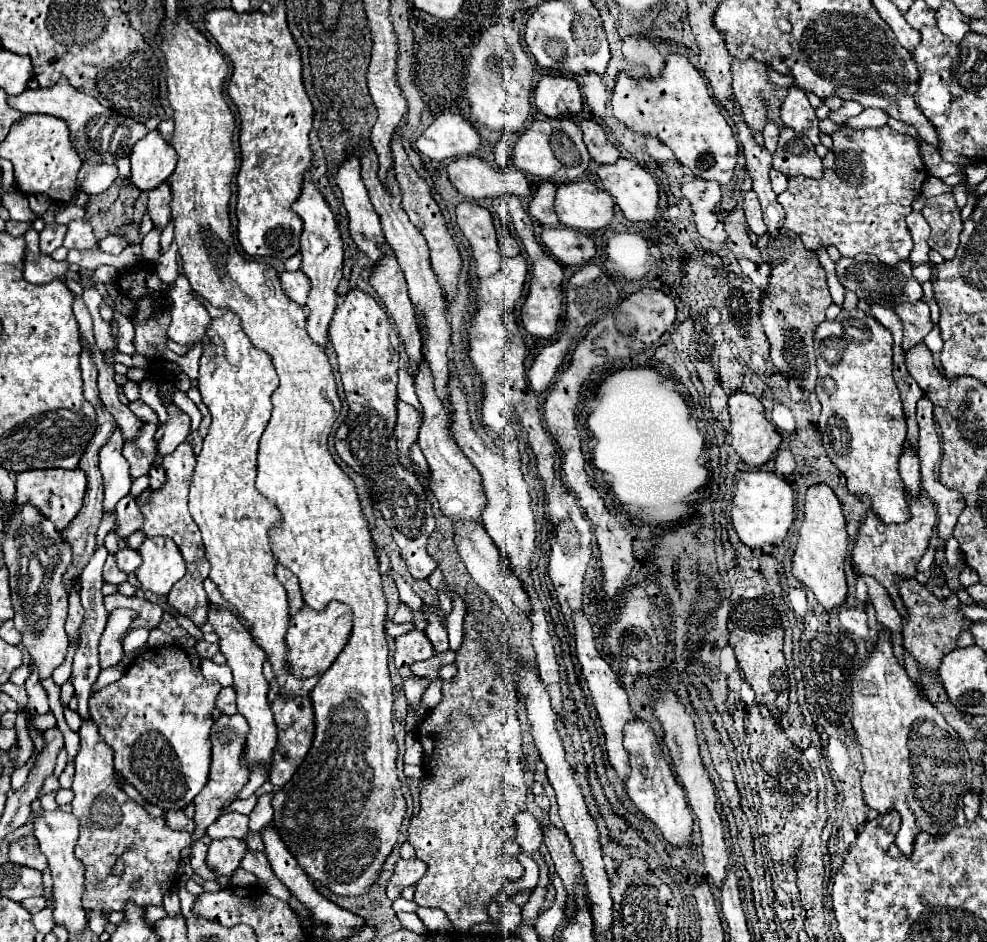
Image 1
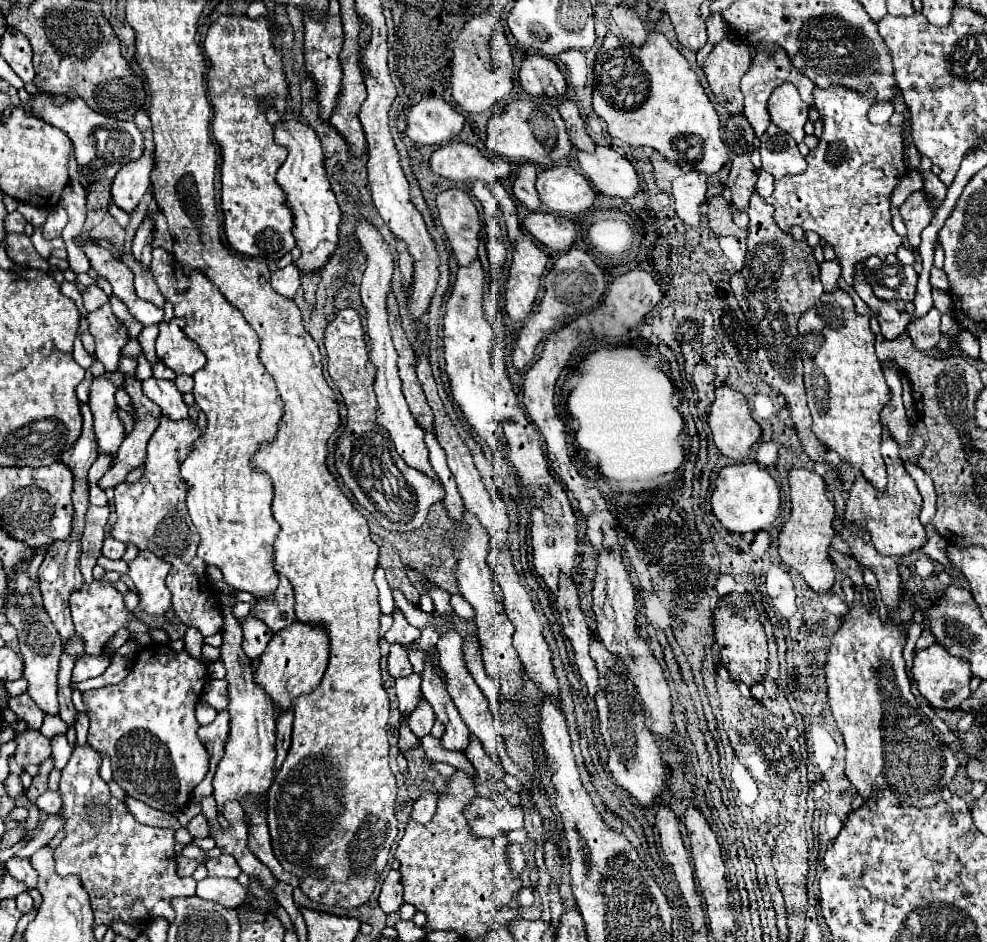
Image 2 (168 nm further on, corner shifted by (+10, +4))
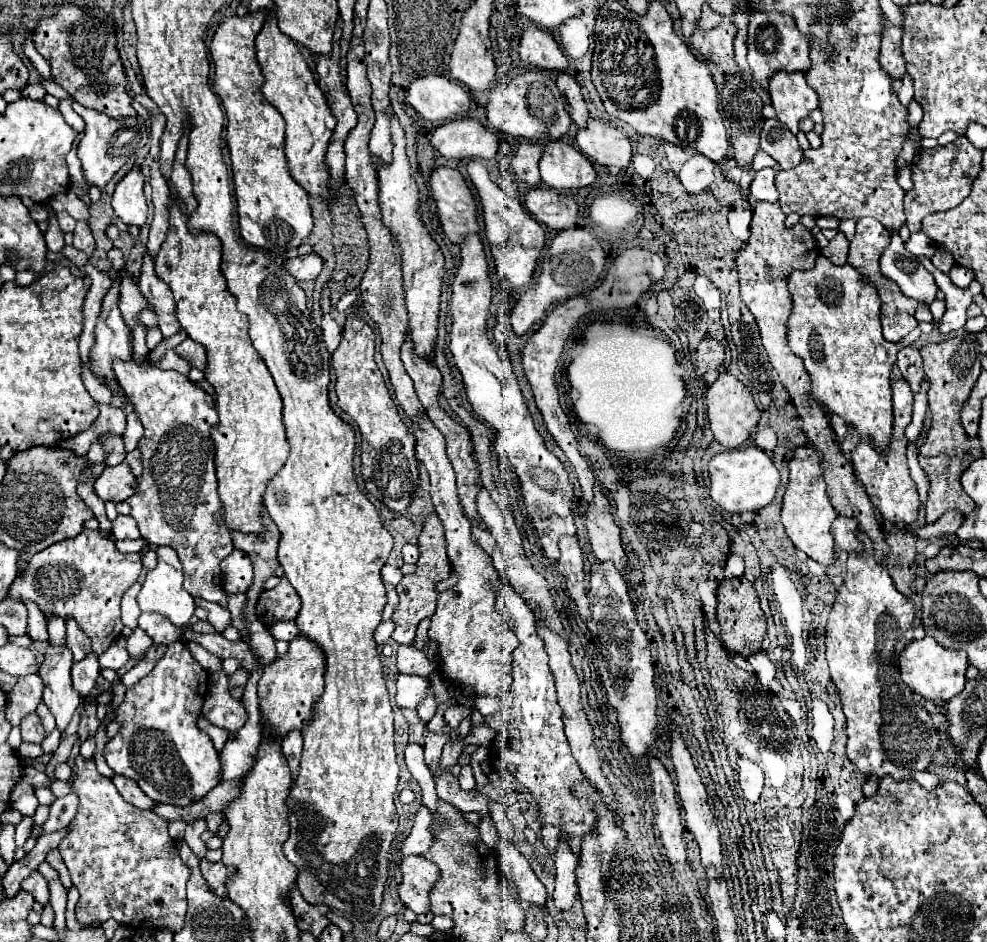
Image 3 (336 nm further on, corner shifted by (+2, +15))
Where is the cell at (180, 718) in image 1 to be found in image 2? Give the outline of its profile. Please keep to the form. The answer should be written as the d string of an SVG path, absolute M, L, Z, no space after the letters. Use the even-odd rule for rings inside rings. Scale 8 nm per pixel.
M150 643L146 645L134 661L128 677L116 685L102 689L92 689L82 695L90 717L88 743L110 757L114 781L132 797L164 813L178 813L182 805L190 801L192 789L208 773L208 755L198 739L196 705L206 685L206 665L194 659L186 651L172 651L168 645Z

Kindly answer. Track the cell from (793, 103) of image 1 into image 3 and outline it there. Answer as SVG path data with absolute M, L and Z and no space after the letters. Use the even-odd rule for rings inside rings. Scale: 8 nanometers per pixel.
M774 72L768 80L770 100L776 110L776 118L788 126L792 134L798 134L800 118L806 118L818 108L818 96L808 86L802 72Z

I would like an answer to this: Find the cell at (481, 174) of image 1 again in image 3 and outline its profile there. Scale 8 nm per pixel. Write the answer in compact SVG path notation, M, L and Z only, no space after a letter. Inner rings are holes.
M460 118L438 126L432 134L432 146L446 158L492 160L498 152L498 138L478 120Z

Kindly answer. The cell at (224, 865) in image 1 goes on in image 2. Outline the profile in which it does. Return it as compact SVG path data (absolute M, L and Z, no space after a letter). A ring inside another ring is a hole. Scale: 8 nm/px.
M220 855L216 859L206 861L210 877L230 877L236 879L240 875L240 867L232 855Z

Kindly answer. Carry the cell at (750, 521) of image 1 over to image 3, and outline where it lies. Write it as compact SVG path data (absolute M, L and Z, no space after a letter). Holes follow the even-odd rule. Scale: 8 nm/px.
M758 446L736 448L716 454L708 462L708 474L710 474L710 498L726 512L738 512L738 514L758 512L760 508L764 508L774 500L774 494L780 486L780 474L776 466L772 464L770 456Z

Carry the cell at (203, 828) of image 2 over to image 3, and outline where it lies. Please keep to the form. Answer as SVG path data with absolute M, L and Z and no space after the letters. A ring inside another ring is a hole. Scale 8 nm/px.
M200 818L200 820L194 820L194 822L190 822L188 826L186 826L186 830L184 830L184 842L200 856L200 858L204 858L204 854L206 854L206 846L204 846L204 842L200 840L200 834L206 830L206 822Z

